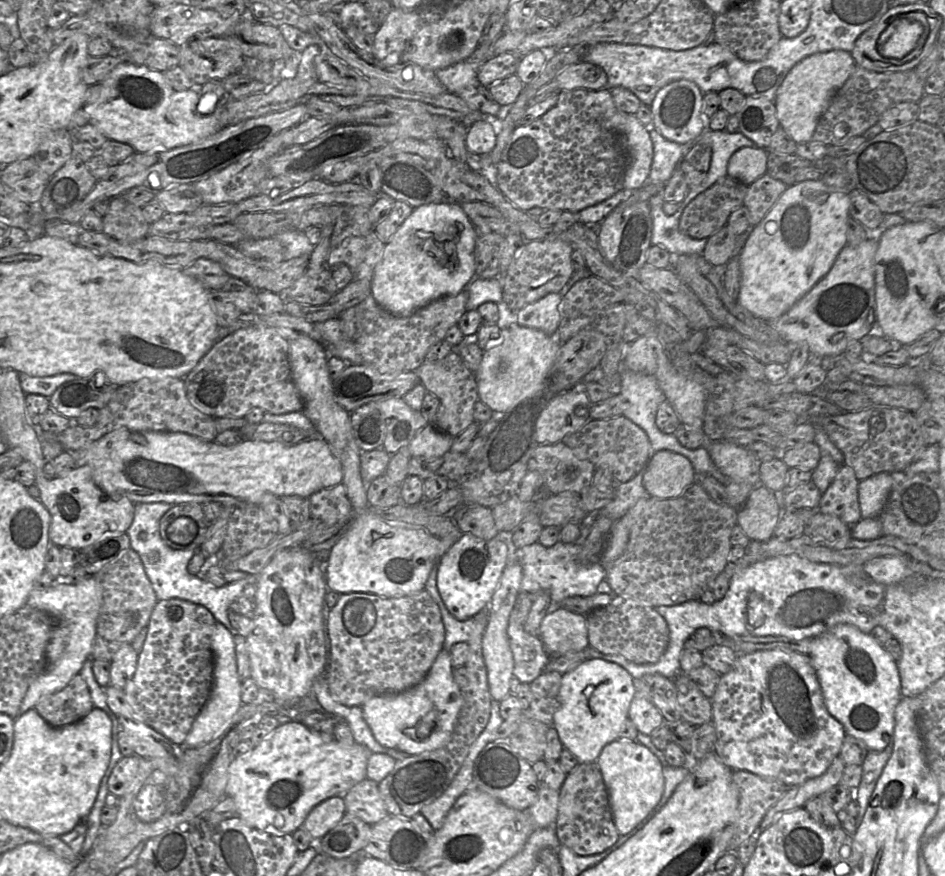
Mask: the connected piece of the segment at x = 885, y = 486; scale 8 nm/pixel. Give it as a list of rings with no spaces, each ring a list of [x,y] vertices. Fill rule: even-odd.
[[[877,473],[859,481],[858,502],[861,517],[877,518],[884,508],[893,485],[891,473]]]

